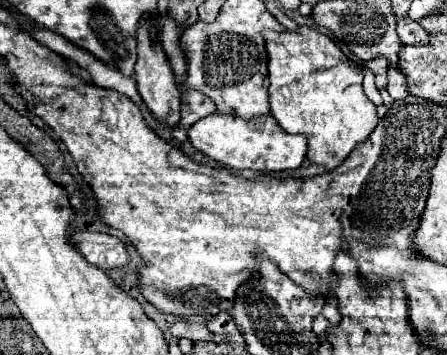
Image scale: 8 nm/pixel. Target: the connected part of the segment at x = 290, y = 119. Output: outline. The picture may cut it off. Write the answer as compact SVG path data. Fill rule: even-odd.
M298 25L298 29L294 31L264 29L262 33L268 53L268 79L270 79L268 95L272 115L286 133L304 133L308 137L308 161L312 165L320 165L326 171L336 169L338 165L344 163L344 159L352 153L352 149L358 143L368 139L368 135L380 121L376 115L376 105L364 95L362 89L364 73L336 47L336 43L328 35L308 25Z

